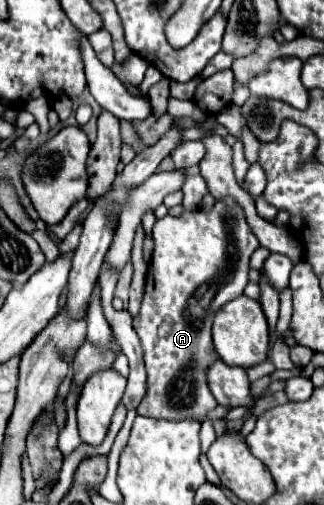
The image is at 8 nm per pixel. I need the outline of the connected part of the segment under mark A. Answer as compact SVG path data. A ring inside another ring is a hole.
M228 197L228 201L216 201L214 207L204 213L202 209L194 209L194 211L182 211L178 217L174 215L166 215L162 219L156 221L154 225L154 253L152 253L152 261L148 265L148 275L146 275L146 291L144 291L144 299L142 299L142 307L138 311L138 315L132 319L132 327L142 343L144 349L144 363L146 363L146 373L148 373L148 393L144 397L144 401L138 405L138 413L146 415L146 417L154 417L154 419L204 419L214 407L216 407L216 399L212 397L208 383L206 383L206 369L208 365L212 365L218 355L214 351L212 345L212 319L214 313L220 309L220 305L236 299L238 295L242 295L246 283L248 283L248 269L250 269L250 255L260 247L260 241L256 241L256 235L252 233L252 229L248 229L248 221L244 221L244 211L240 209L240 205L236 205L236 201L232 201L232 197Z

